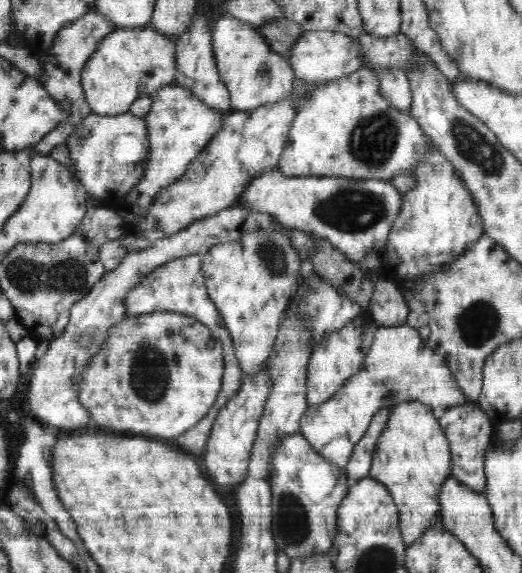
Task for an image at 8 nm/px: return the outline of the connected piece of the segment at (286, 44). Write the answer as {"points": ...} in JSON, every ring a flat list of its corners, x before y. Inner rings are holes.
{"points":[[279,18,272,22,258,26,260,34,266,38,270,50,288,56,294,47,298,37,302,35,303,29,299,24,292,23,286,18]]}

